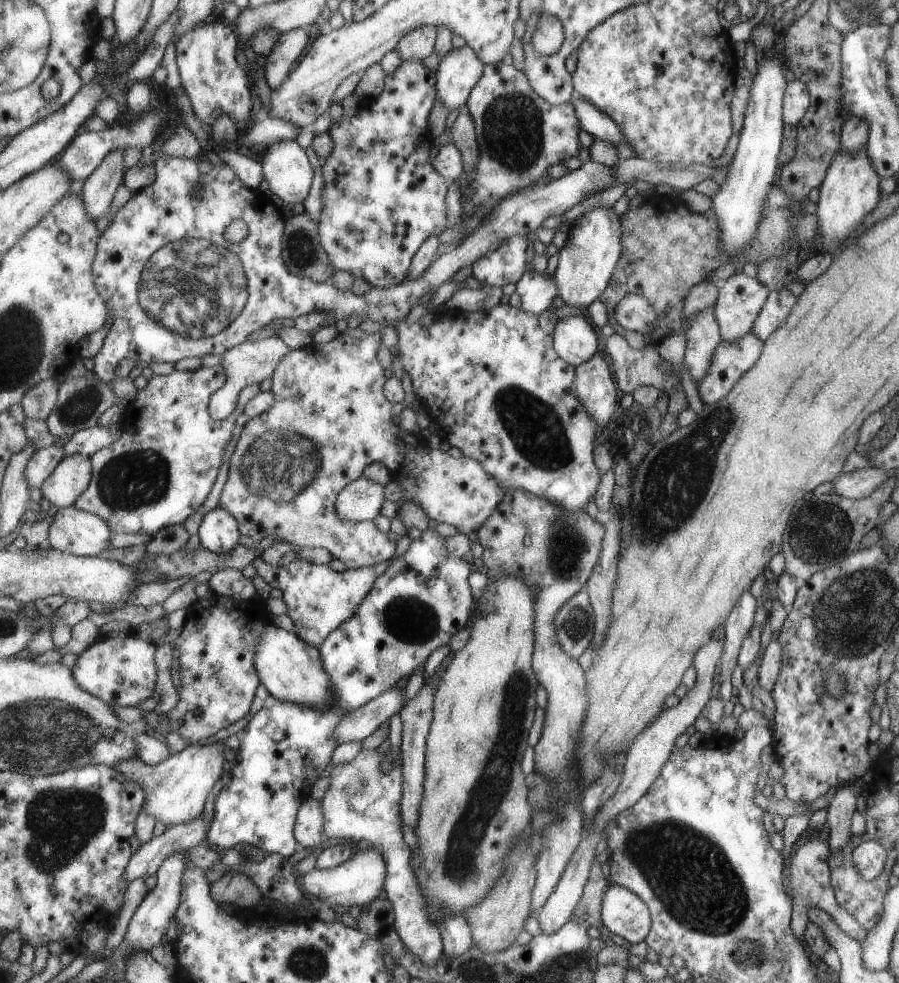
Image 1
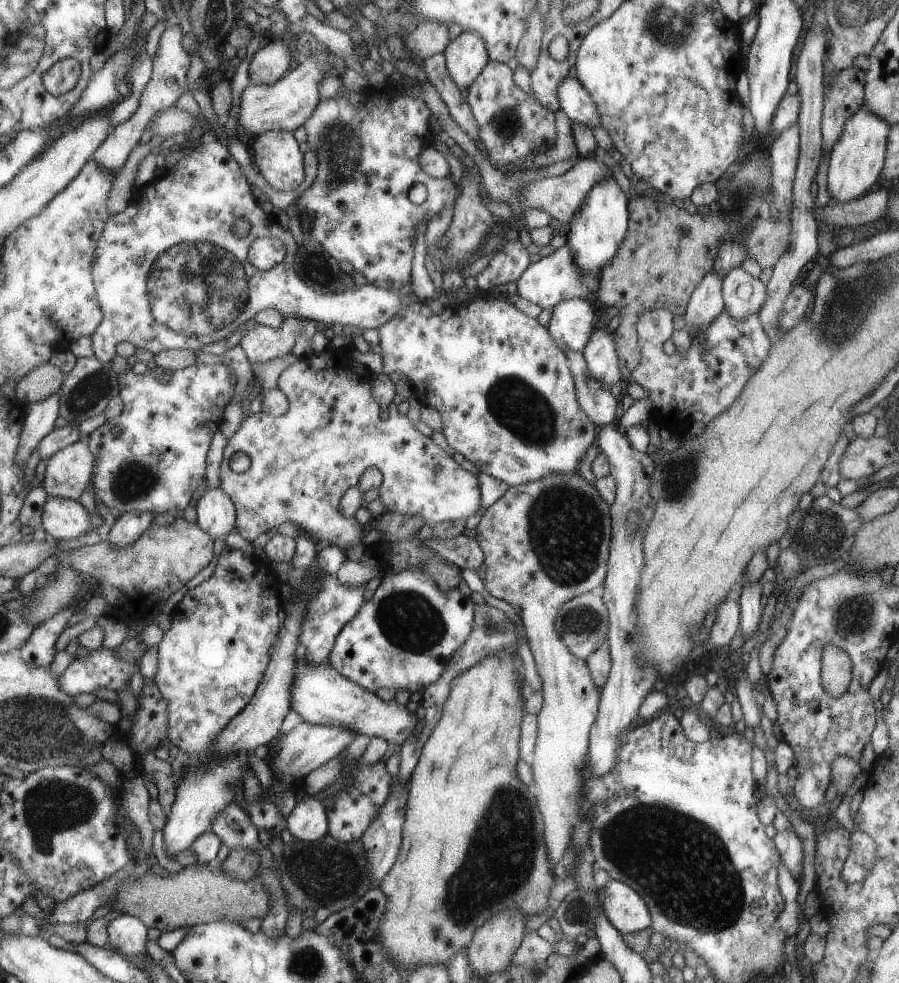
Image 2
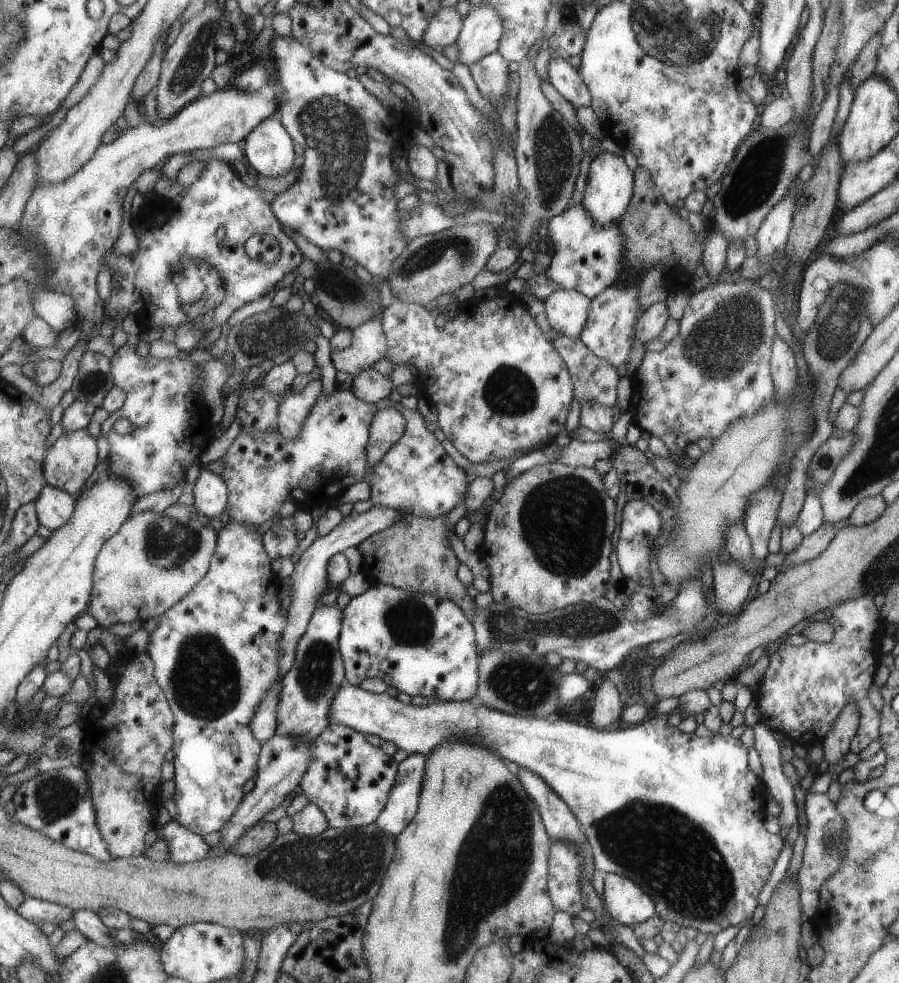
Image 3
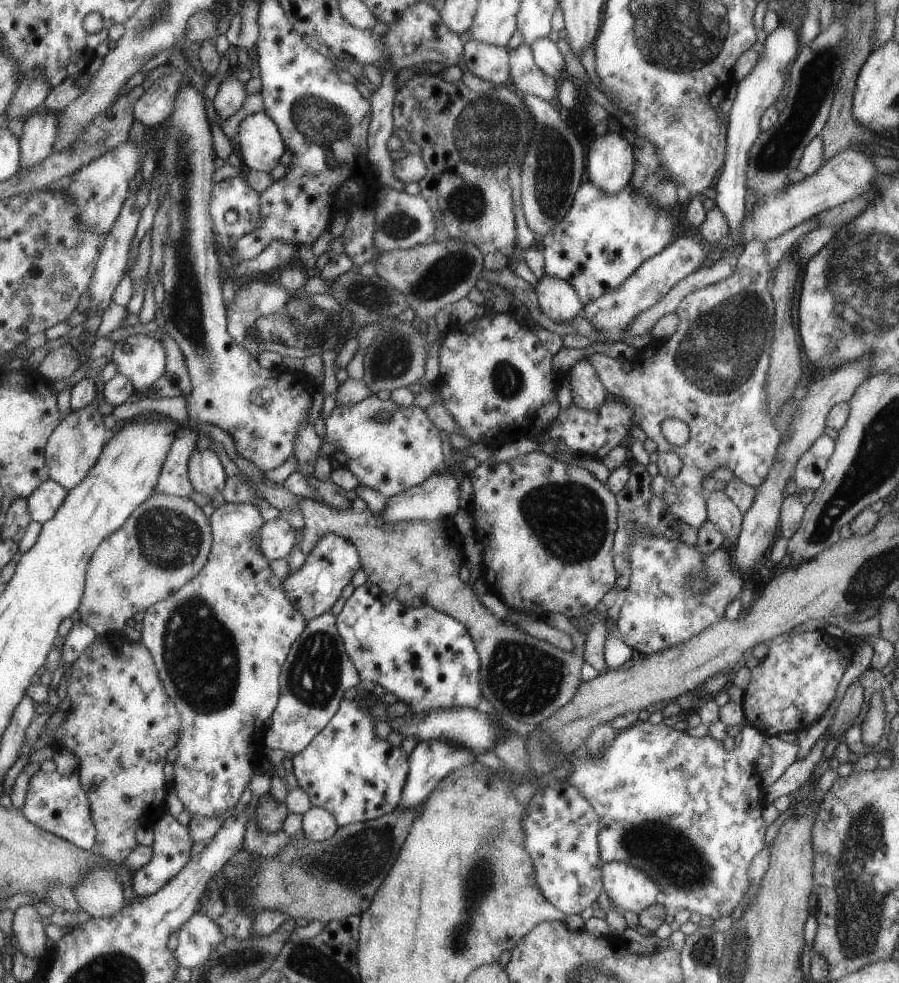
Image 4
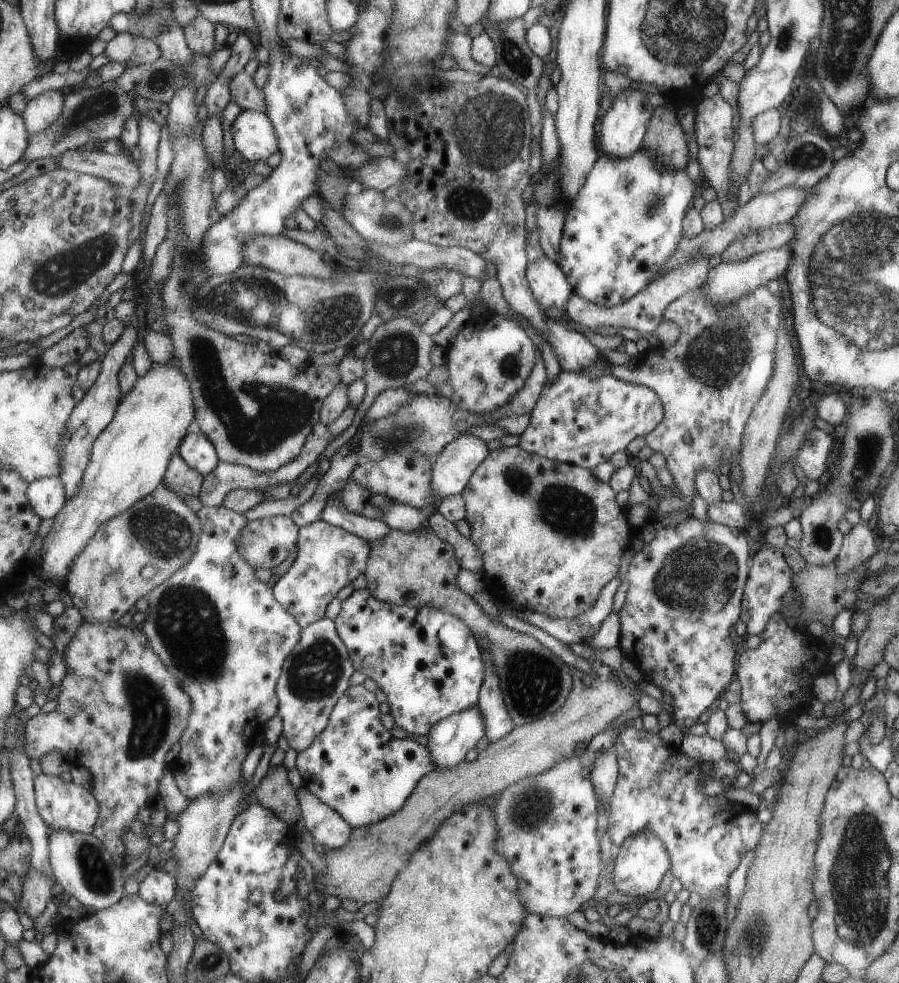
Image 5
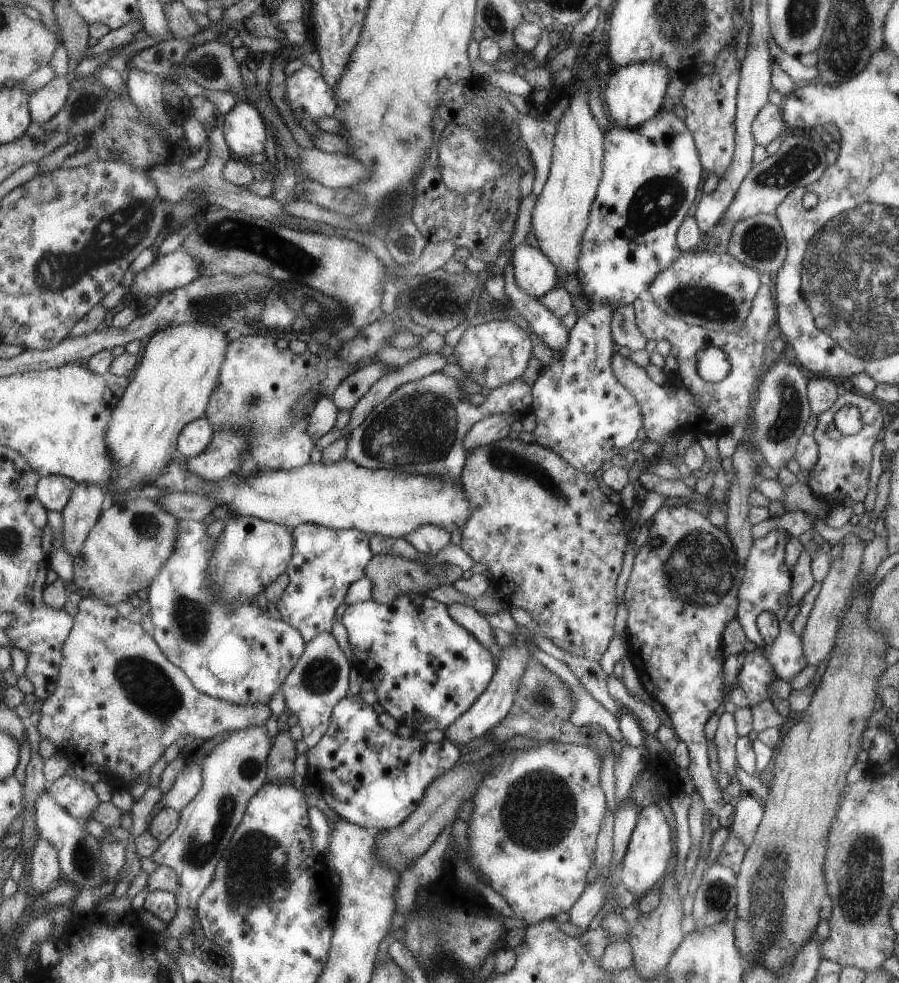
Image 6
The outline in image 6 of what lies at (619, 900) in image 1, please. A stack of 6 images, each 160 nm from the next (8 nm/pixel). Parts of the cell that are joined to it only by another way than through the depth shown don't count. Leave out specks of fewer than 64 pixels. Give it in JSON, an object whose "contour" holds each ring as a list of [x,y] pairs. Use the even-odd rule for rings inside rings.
{"contour":[[[655,803],[645,804],[637,813],[636,823],[631,831],[625,854],[620,860],[621,888],[635,894],[635,897],[644,895],[651,890],[651,886],[664,876],[663,870],[667,866],[671,854],[671,840],[669,840],[669,824],[663,816],[663,812]]]}

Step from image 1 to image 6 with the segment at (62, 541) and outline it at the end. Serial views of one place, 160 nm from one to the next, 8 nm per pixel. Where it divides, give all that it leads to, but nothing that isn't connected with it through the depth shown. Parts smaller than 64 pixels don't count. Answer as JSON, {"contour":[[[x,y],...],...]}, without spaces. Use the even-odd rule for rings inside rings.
{"contour":[[[61,475],[44,476],[38,484],[38,495],[49,511],[62,511],[71,500],[76,480]]]}

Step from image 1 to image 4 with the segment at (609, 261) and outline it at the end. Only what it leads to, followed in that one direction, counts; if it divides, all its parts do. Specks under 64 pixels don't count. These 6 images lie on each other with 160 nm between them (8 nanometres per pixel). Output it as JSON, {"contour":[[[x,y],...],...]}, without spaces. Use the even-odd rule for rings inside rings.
{"contour":[[[625,129],[620,130],[618,133],[612,133],[610,131],[606,131],[603,135],[599,135],[597,137],[593,137],[592,141],[589,144],[588,148],[588,163],[587,163],[587,178],[590,181],[593,181],[598,187],[601,187],[604,191],[608,193],[614,193],[618,190],[625,188],[625,186],[629,186],[630,178],[633,173],[634,166],[634,151],[633,145],[629,144],[625,141],[625,139],[621,136],[621,133]]]}

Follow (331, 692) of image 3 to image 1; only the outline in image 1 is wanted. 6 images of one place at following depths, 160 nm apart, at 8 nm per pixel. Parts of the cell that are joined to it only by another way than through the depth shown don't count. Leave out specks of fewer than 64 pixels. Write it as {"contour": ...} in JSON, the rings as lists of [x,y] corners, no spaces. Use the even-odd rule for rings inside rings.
{"contour":[[[261,556],[254,560],[254,566],[272,588],[283,592],[295,634],[307,644],[320,649],[334,630],[355,616],[364,598],[372,591],[375,581],[387,570],[389,562],[337,572],[330,565],[313,564],[301,557],[289,566],[273,566]]]}

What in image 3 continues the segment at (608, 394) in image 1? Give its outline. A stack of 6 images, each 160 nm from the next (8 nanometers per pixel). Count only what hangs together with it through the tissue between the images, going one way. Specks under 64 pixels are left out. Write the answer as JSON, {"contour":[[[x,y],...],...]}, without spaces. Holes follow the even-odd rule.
{"contour":[[[637,280],[637,285],[634,286],[610,286],[609,288],[606,288],[601,294],[598,294],[597,297],[592,299],[592,305],[590,308],[590,313],[589,313],[589,318],[587,321],[587,324],[585,325],[585,328],[582,330],[582,333],[580,334],[580,337],[582,338],[583,342],[587,343],[587,346],[599,357],[599,358],[604,358],[604,359],[609,359],[609,362],[612,362],[612,365],[617,367],[621,362],[625,362],[625,358],[628,358],[630,354],[630,350],[632,348],[632,338],[634,336],[634,322],[637,320],[639,316],[639,309],[641,309],[641,306],[639,303],[637,303],[637,289],[638,289],[638,280]]]}

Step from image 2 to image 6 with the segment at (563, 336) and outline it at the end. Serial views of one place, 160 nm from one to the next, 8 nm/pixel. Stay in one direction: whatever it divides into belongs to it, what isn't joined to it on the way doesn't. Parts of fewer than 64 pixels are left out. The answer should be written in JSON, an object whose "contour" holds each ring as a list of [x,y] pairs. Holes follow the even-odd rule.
{"contour":[[[524,242],[513,250],[510,260],[517,286],[529,296],[538,299],[559,286],[557,267],[541,249]]]}

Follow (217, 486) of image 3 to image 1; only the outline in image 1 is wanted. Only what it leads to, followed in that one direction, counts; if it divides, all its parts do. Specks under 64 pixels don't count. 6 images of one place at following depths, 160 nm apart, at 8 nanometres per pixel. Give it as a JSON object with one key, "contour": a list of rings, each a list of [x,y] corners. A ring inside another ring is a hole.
{"contour":[[[219,504],[203,516],[199,537],[203,547],[217,554],[225,554],[235,549],[243,536],[235,515]]]}

